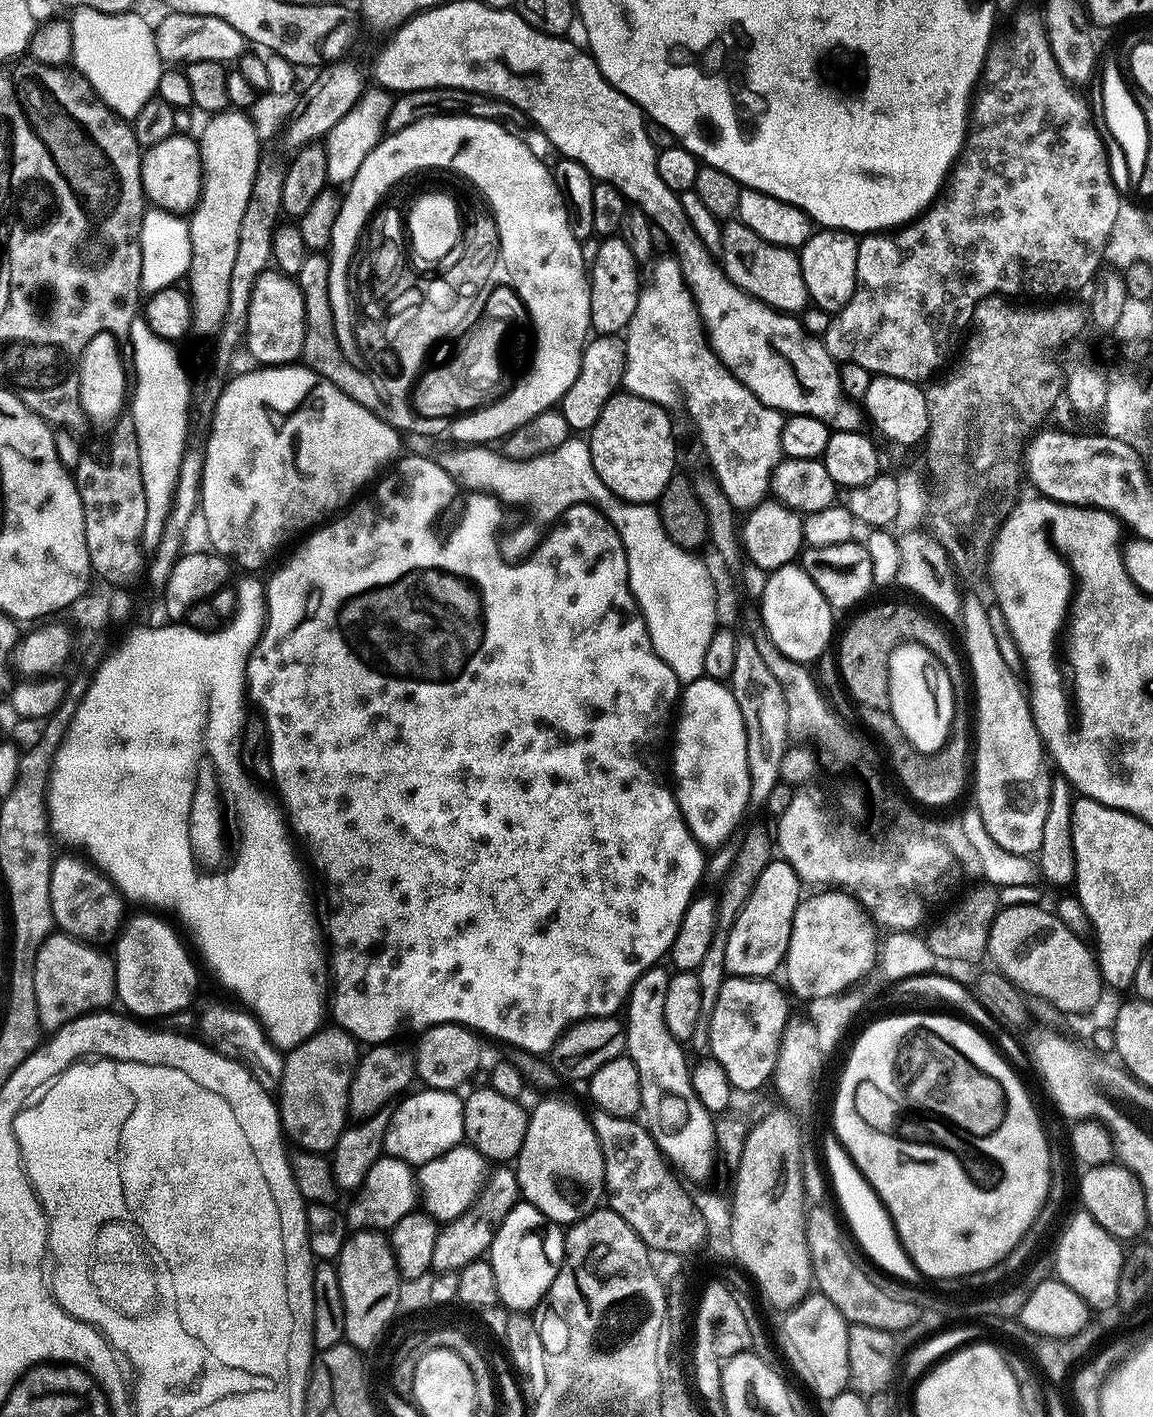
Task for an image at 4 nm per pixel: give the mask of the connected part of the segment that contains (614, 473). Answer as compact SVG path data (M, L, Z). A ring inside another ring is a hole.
M623 390L602 406L602 414L598 414L598 422L594 422L586 439L598 478L602 478L618 498L635 504L652 504L659 501L666 482L677 475L676 436L672 433L668 410Z

